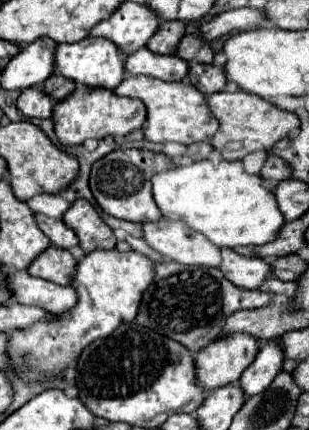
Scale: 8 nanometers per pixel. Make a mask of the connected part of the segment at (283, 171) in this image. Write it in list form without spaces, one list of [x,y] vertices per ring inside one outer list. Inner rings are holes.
[[[269,155],[267,161],[265,161],[265,165],[259,171],[259,177],[265,183],[268,183],[269,188],[274,188],[283,179],[291,177],[291,169],[287,169],[287,163],[283,163],[283,159],[279,159],[275,155]]]

